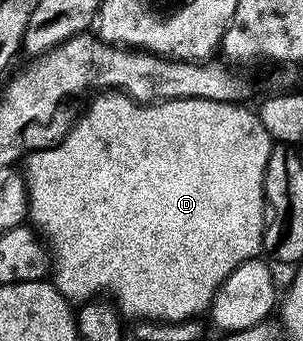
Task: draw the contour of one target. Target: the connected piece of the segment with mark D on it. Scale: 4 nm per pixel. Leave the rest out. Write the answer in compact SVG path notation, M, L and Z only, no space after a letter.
M100 91L91 98L92 102L84 109L84 114L76 121L76 126L69 128L65 132L62 140L46 149L37 149L27 154L28 162L22 166L22 176L27 184L27 216L32 219L30 222L31 228L38 234L39 240L46 246L47 256L50 258L50 281L55 285L56 290L62 294L69 302L83 303L89 299L95 298L97 295L106 295L102 293L109 293L111 300L114 302L115 308L119 310L125 317L132 317L131 319L146 319L152 321L187 321L195 318L203 308L204 310L209 306L212 296L216 288L224 281L226 274L229 274L232 269L237 269L239 265L251 262L251 257L256 252L261 252L261 245L263 243L264 231L266 226L266 200L264 195L264 172L267 167L267 160L270 159L271 149L274 146L271 135L266 131L266 127L262 127L259 116L255 112L252 113L248 109L243 109L240 103L233 103L230 101L207 101L206 99L194 99L187 97L186 99L174 99L173 101L157 101L155 103L145 103L136 101L132 97L128 97L125 93L118 93L115 91Z

